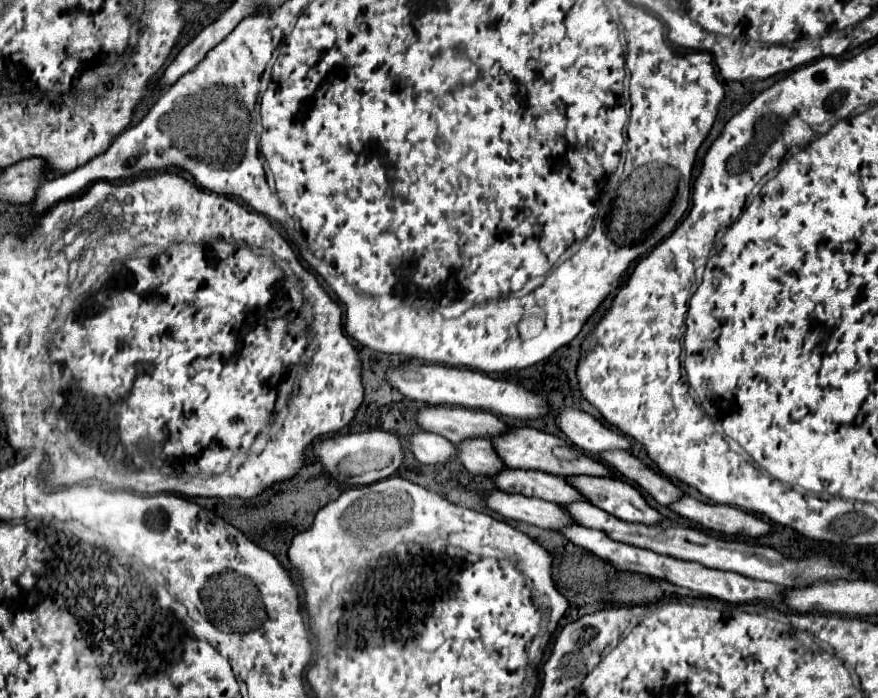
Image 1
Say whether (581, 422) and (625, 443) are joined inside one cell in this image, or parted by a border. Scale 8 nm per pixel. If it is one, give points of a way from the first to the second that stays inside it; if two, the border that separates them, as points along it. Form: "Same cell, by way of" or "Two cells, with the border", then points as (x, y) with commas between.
Same cell, by way of (602, 439)

